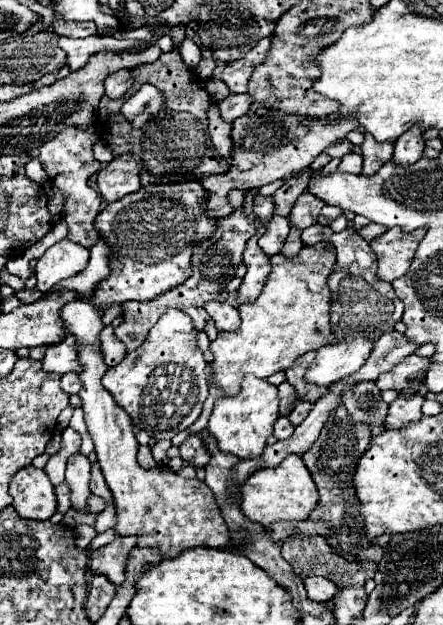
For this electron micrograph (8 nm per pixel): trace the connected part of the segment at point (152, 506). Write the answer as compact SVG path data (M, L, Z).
M99 238L99 242L91 248L91 258L87 268L77 276L59 282L53 290L65 288L85 296L83 300L75 300L63 306L61 318L65 330L77 338L79 360L81 364L85 364L85 372L79 374L83 382L83 388L79 392L83 400L81 408L85 412L85 424L97 450L101 472L113 496L113 504L117 512L117 524L113 530L119 536L137 536L137 548L157 548L161 552L161 558L175 558L183 550L197 548L197 546L223 548L229 542L229 528L221 516L221 510L215 502L211 488L199 478L185 480L168 468L160 466L149 470L141 468L135 458L139 444L133 434L131 418L127 418L127 412L121 406L115 406L115 400L101 384L101 378L107 372L107 366L103 362L101 342L99 342L103 322L101 322L101 312L95 310L93 304L89 304L89 296L109 272L111 272L109 250L107 244Z

